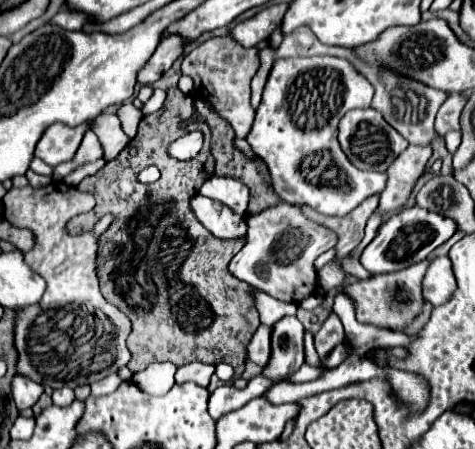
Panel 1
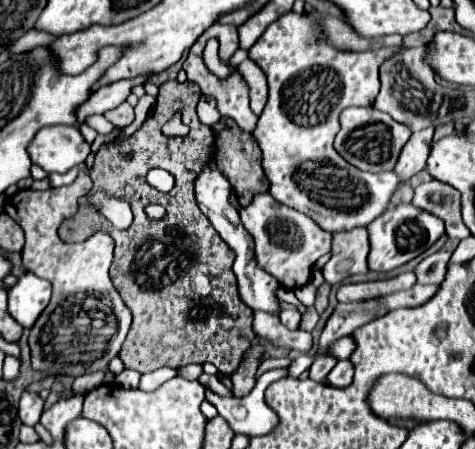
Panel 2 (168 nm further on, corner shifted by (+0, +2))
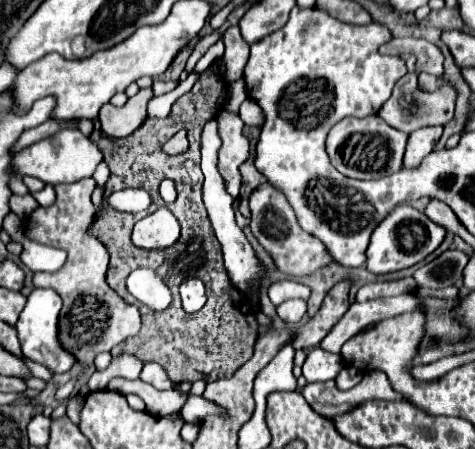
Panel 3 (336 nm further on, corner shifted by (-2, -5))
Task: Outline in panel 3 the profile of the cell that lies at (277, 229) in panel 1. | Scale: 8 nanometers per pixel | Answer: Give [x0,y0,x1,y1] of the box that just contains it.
[250,184,334,276]

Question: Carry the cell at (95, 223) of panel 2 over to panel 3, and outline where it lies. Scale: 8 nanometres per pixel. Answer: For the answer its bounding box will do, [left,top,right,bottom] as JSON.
[88,70,260,382]

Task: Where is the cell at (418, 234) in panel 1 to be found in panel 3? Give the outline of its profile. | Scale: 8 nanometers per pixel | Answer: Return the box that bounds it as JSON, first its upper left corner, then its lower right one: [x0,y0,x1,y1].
[366,204,446,274]

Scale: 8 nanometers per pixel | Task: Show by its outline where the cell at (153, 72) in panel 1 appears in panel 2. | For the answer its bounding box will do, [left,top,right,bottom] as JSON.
[78,75,150,125]

